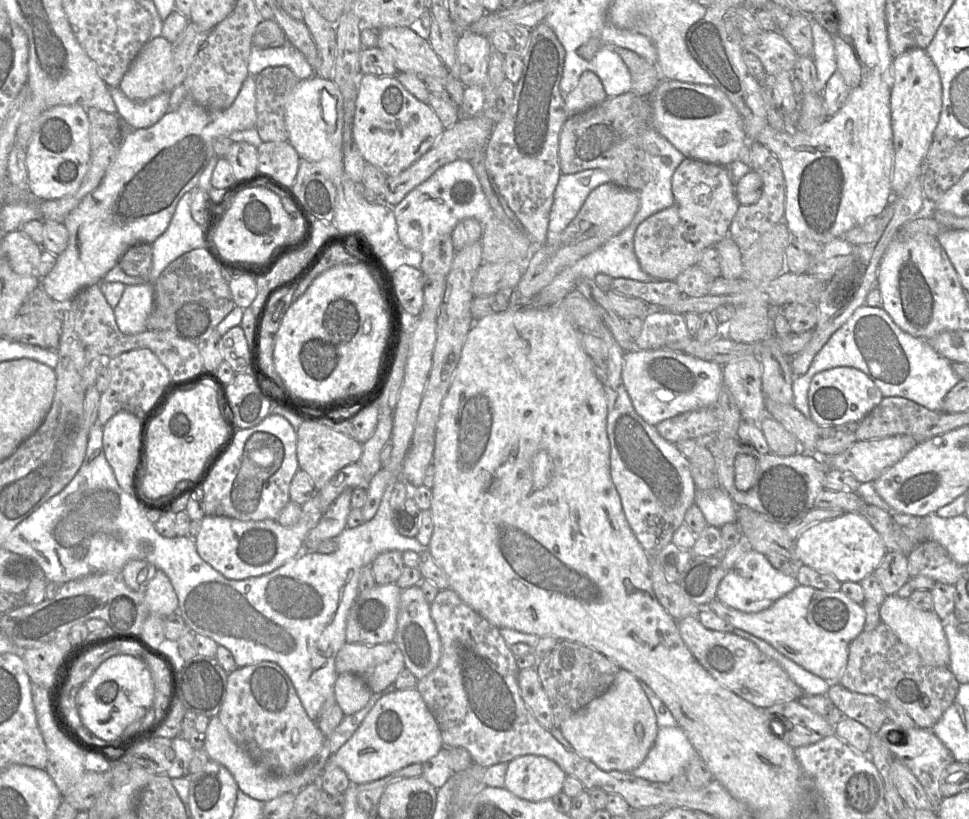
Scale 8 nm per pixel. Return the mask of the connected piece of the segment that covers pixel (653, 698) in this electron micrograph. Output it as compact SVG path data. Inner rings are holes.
M638 680L649 699L659 725L656 740L643 763L631 773L651 782L670 783L672 778L687 770L690 761L699 756L689 738L671 713L670 709L655 694L655 692L642 680Z

